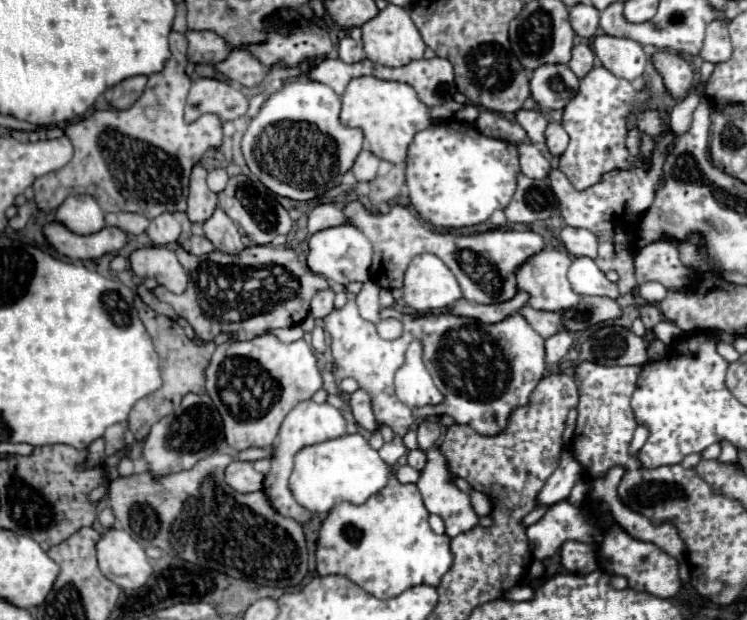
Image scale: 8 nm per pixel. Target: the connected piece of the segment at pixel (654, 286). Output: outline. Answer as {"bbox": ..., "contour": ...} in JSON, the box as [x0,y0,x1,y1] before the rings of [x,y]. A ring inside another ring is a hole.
{"bbox":[639,283,667,305],"contour":[[[643,283],[639,287],[639,295],[645,303],[651,303],[651,305],[657,305],[665,299],[667,295],[667,289],[661,285],[661,283]]]}

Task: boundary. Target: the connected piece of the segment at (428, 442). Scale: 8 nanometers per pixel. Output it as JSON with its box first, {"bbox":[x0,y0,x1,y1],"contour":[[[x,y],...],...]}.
{"bbox":[417,421,441,449],"contour":[[[421,421],[419,427],[417,427],[417,443],[421,449],[431,449],[437,439],[439,439],[439,433],[441,433],[441,427],[439,423],[433,423],[433,421]]]}

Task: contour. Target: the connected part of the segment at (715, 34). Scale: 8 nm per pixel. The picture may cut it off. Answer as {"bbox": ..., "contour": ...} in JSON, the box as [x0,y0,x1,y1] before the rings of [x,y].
{"bbox":[701,21,731,63],"contour":[[[713,21],[707,27],[705,43],[701,49],[701,57],[719,57],[719,63],[727,61],[731,57],[731,41],[727,25],[721,21]]]}

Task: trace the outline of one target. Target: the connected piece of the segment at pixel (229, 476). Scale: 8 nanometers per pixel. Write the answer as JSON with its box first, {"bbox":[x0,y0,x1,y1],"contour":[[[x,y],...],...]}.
{"bbox":[225,461,263,493],"contour":[[[233,461],[225,469],[225,481],[239,493],[251,493],[263,489],[263,475],[253,469],[249,461]]]}

